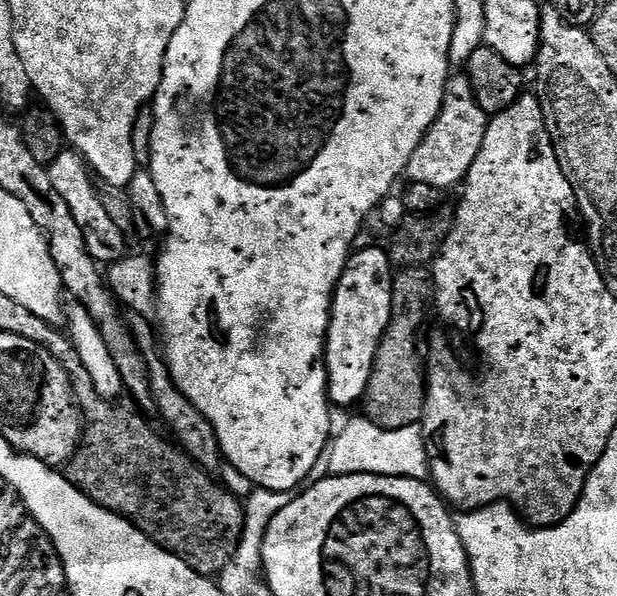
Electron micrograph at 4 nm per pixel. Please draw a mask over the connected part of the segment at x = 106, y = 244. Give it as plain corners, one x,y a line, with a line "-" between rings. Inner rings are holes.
66,148
48,166
48,175
54,188
58,188
58,196
62,196
70,212
74,212
74,220
78,220
78,228
82,228
82,236
86,240
86,248
90,256
100,264
111,264
125,257
129,250
124,243
124,234
120,231
123,230
121,223
111,219
109,213
103,208
101,191
84,157
75,150

